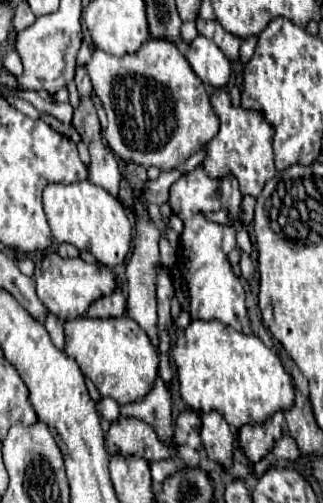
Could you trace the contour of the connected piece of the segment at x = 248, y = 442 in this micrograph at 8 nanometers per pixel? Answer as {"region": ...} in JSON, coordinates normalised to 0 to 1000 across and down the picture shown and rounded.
{"region":[[[861,819],[824,847],[749,847],[737,867],[743,867],[743,887],[774,918],[805,918],[854,883],[854,875],[873,871],[873,835],[879,823]]]}

